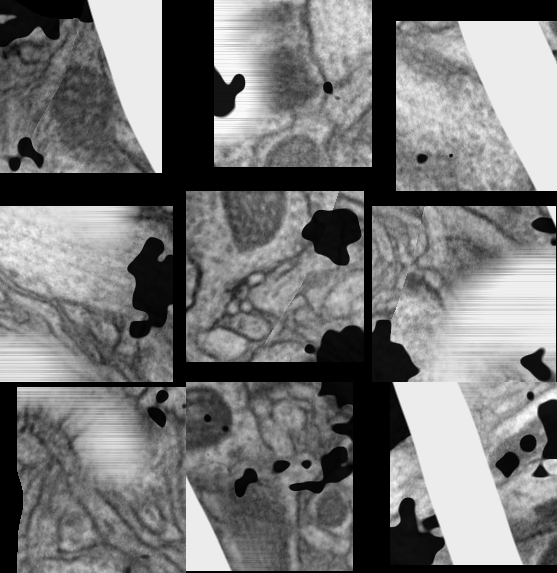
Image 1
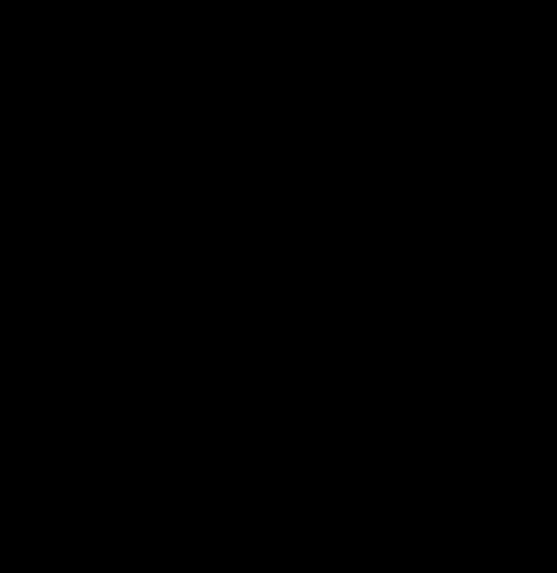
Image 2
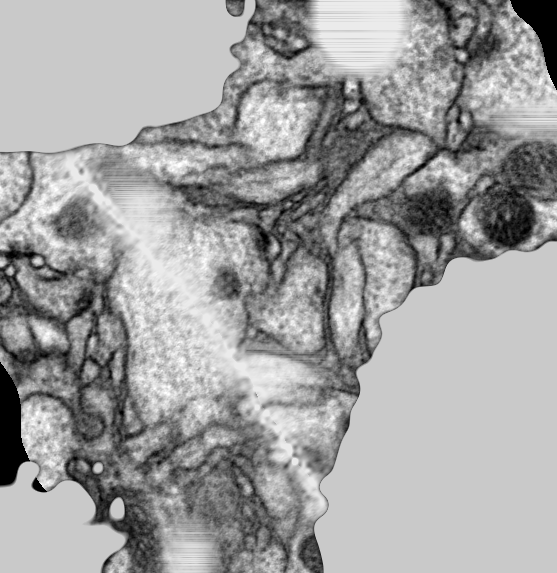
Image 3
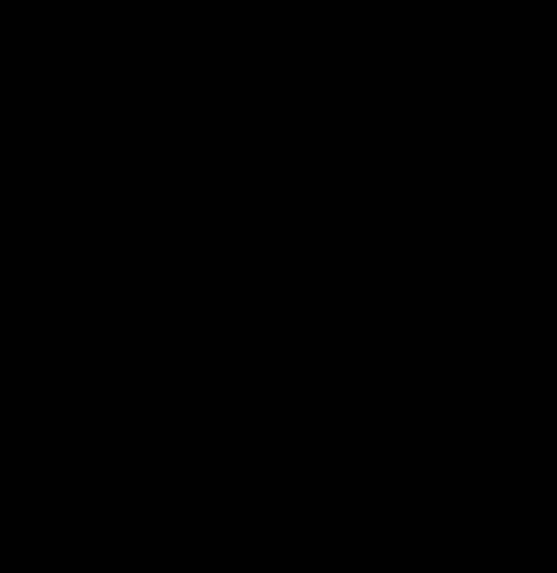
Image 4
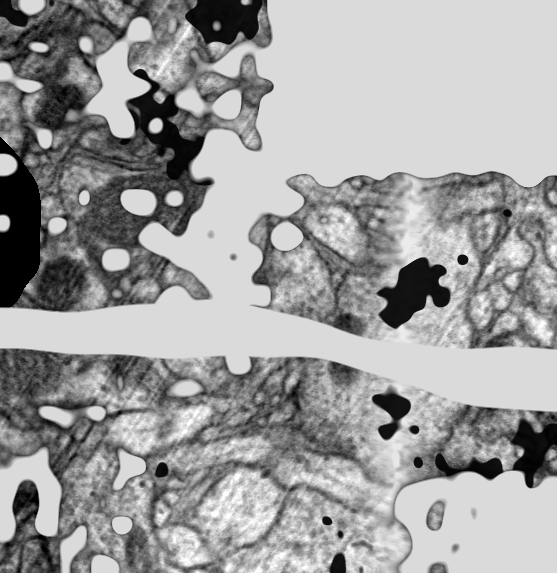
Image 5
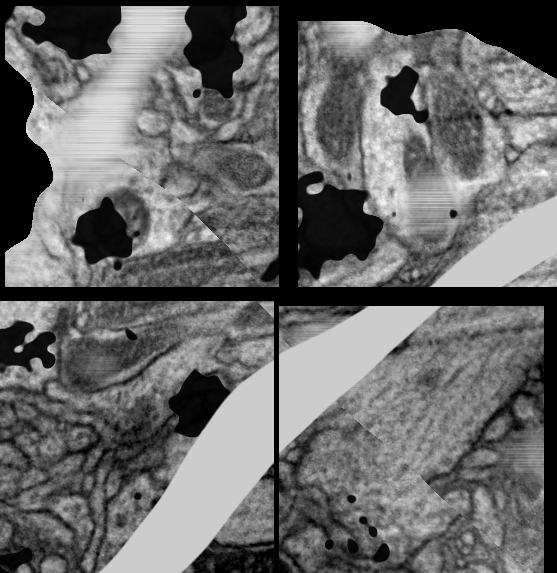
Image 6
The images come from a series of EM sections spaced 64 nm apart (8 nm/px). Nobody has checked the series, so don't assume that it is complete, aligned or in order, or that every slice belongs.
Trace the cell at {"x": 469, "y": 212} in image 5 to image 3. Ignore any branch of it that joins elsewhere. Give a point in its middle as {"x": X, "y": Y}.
{"x": 139, "y": 447}

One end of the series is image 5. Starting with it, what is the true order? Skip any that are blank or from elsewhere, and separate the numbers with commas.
5, 3, 1, 6

